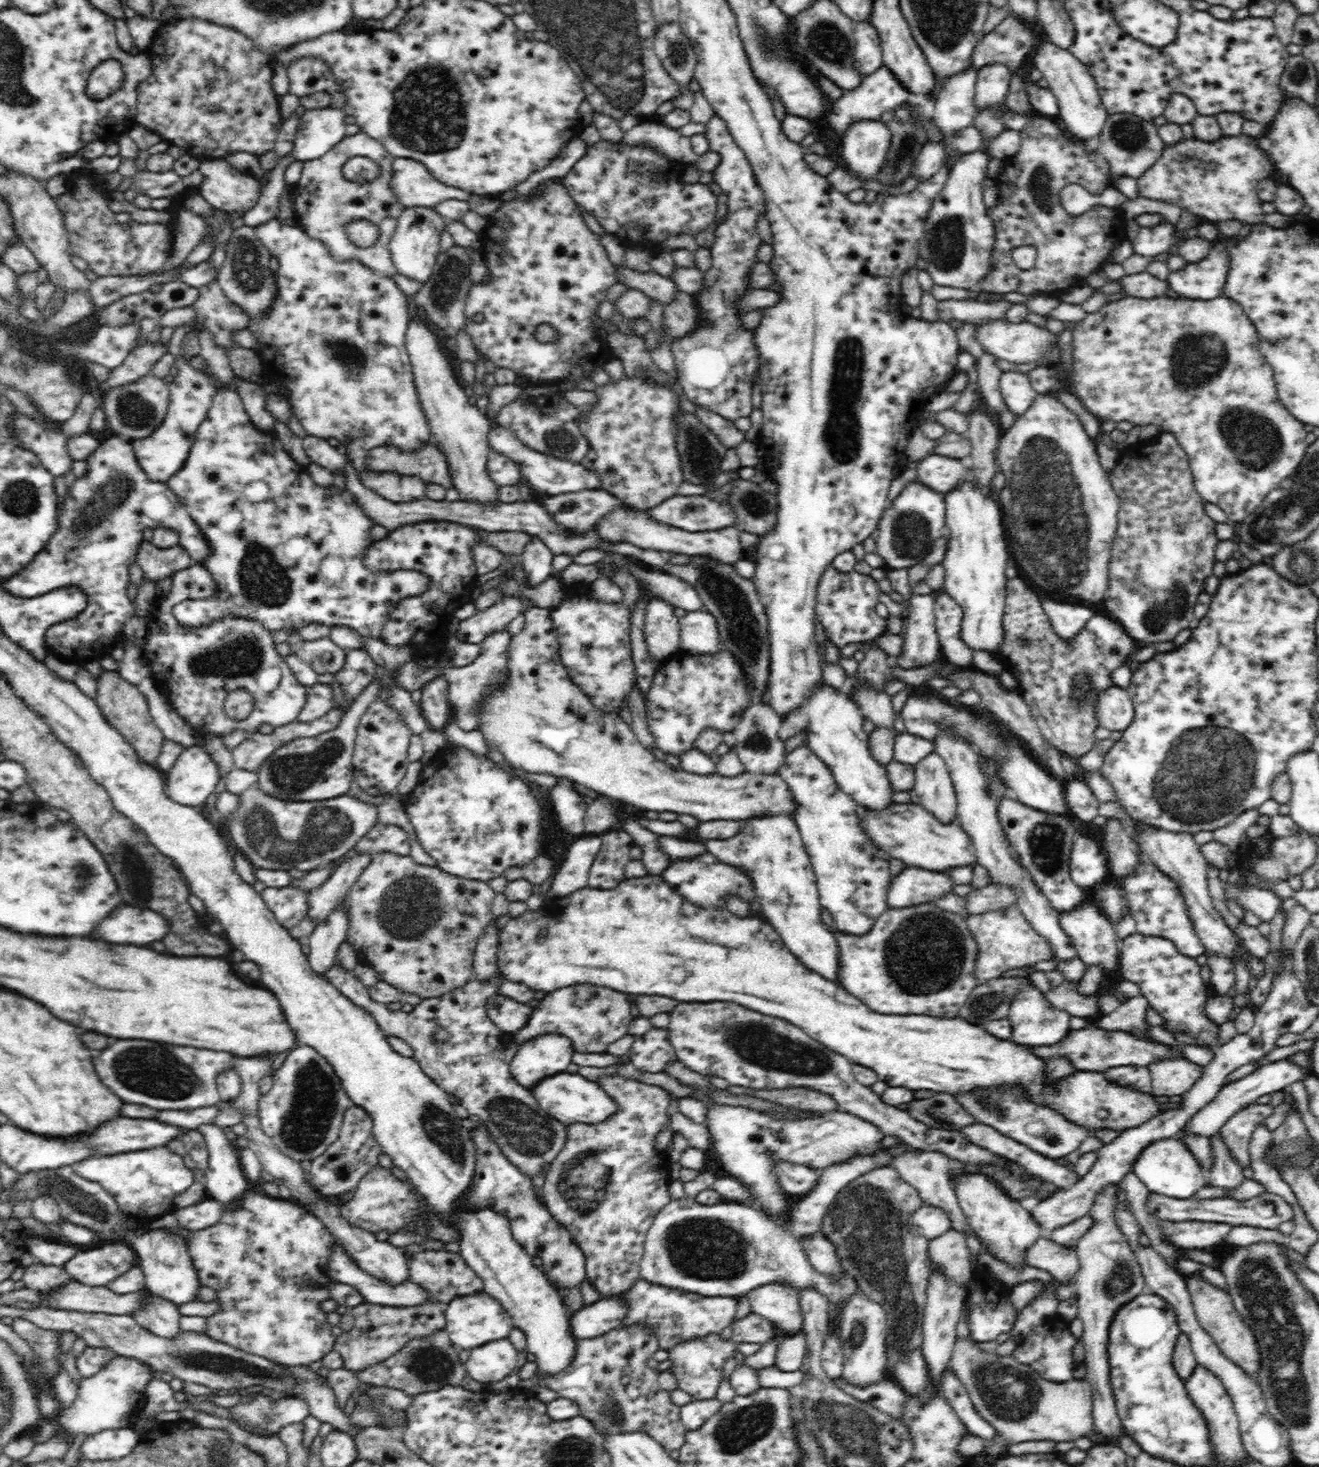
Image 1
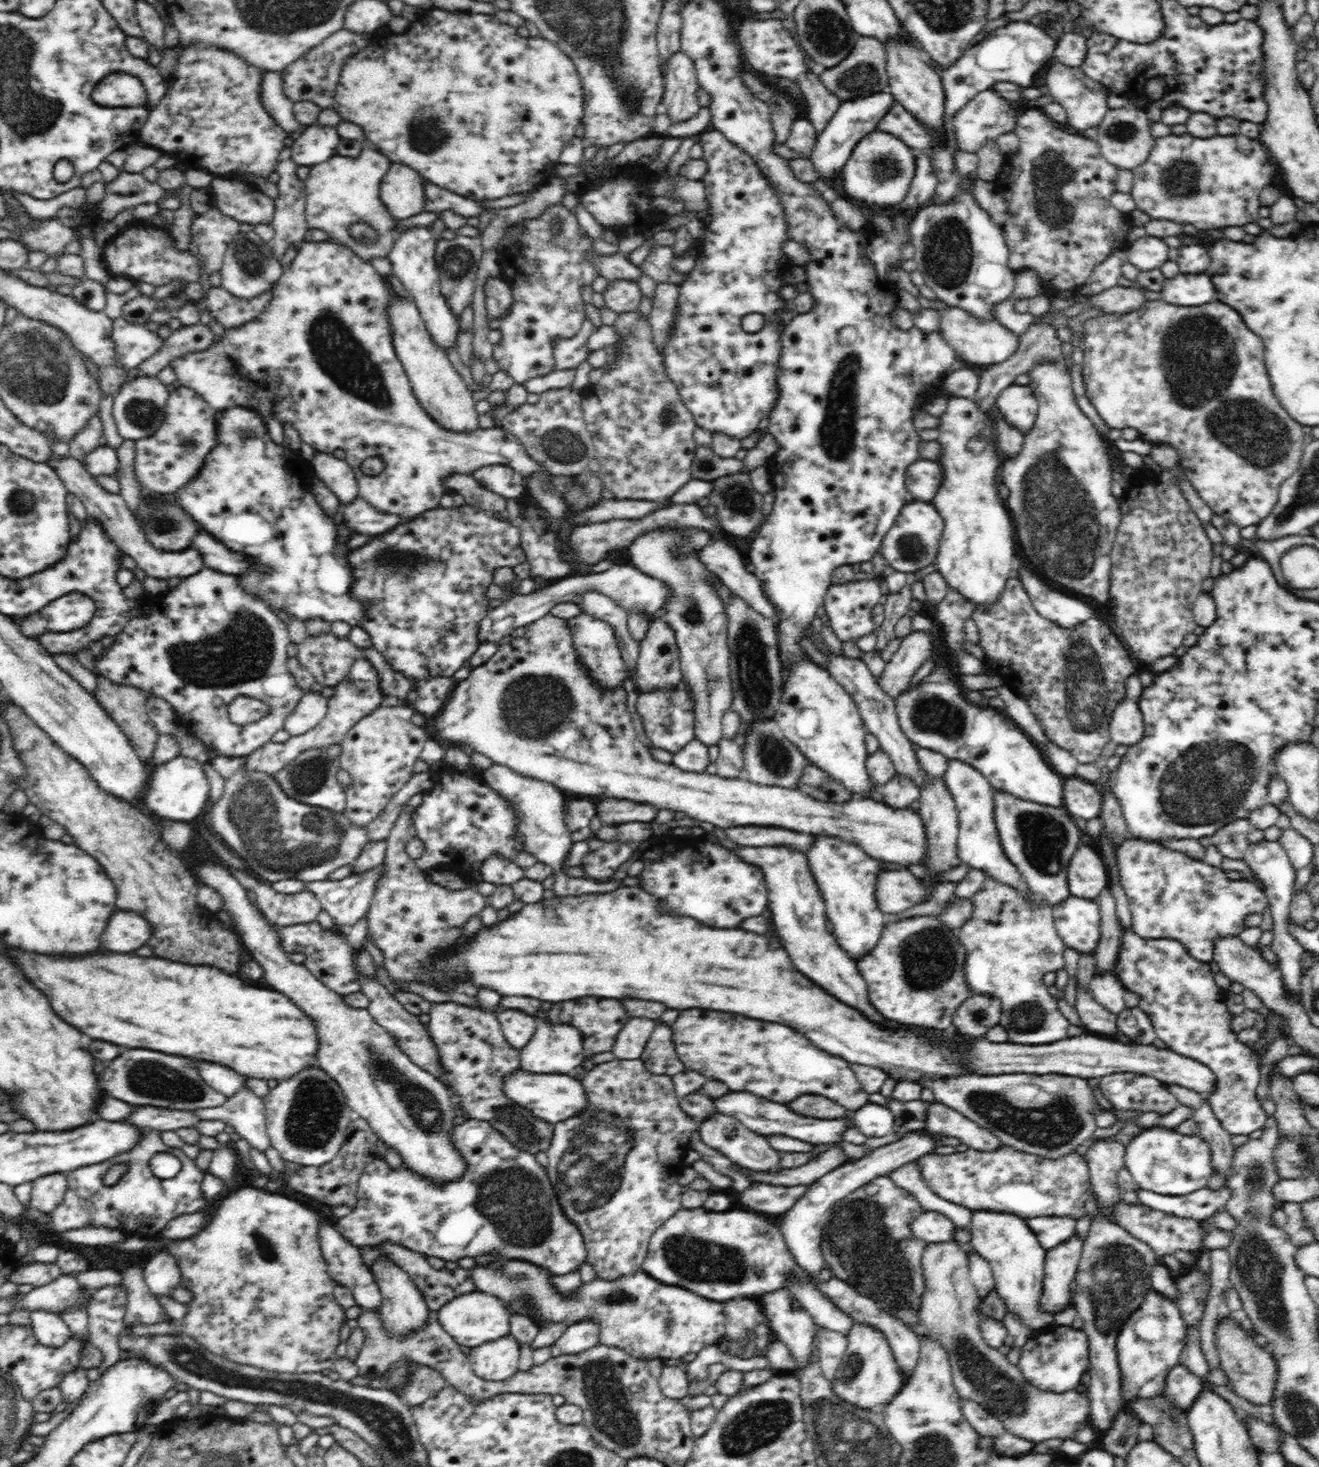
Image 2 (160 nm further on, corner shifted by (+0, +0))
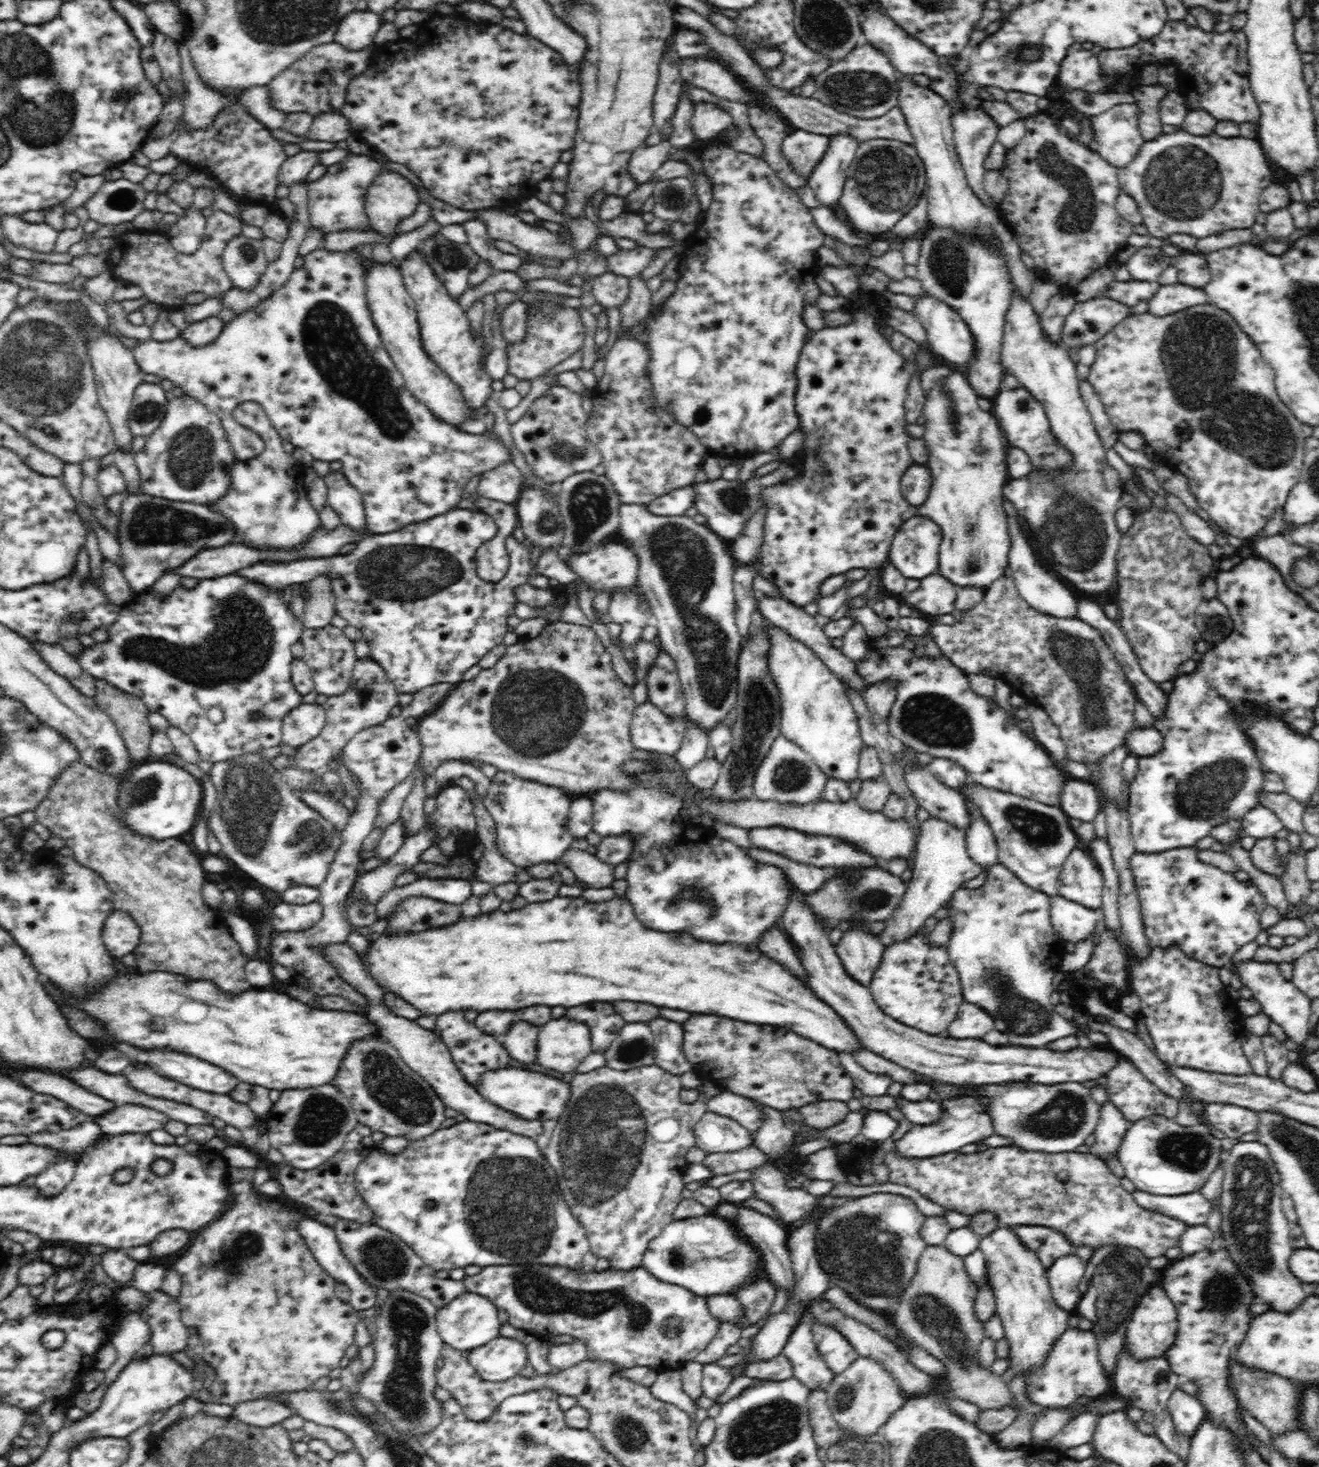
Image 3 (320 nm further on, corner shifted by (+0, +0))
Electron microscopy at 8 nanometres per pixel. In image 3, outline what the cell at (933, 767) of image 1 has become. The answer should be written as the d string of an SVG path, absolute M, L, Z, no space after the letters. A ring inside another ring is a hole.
M930 816L921 822L920 836L916 840L913 876L896 910L885 920L884 929L879 933L884 947L900 940L908 940L918 934L924 922L944 906L962 884L976 878L983 866L976 864L966 850L965 831Z

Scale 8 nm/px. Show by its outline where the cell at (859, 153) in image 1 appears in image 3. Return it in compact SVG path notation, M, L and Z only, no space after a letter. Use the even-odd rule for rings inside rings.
M872 139L860 143L856 150L839 205L855 230L881 238L918 204L926 189L924 164L912 145L897 140Z

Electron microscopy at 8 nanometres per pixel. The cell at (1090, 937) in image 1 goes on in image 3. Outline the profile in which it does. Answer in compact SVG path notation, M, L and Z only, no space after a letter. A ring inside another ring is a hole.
M1060 895L1050 897L1050 920L1064 942L1083 941L1095 932L1102 920L1100 910L1086 908Z

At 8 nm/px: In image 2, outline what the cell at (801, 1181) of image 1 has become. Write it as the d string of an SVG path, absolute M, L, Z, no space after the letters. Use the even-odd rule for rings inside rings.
M718 1113L714 1114L714 1116L710 1116L710 1118L698 1124L698 1126L702 1143L723 1153L732 1163L758 1172L773 1173L786 1170L782 1169L779 1165L782 1152L772 1149L763 1135L752 1132L752 1130L743 1126L736 1118Z

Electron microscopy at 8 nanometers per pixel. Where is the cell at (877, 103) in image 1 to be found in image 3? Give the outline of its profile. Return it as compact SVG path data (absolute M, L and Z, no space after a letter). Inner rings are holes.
M848 135L830 137L831 142L824 159L812 170L807 186L814 191L819 206L834 207L841 200L847 180L848 167L855 160L858 140Z

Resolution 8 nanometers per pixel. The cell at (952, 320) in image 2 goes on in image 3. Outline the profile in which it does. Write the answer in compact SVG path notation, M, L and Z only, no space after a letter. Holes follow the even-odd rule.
M928 294L915 297L915 307L912 314L926 331L926 345L931 352L947 362L964 364L975 355L975 340L964 319L945 302Z

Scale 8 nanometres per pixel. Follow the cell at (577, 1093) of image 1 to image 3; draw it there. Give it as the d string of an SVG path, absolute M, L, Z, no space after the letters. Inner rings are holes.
M506 1067L485 1072L480 1078L480 1084L474 1088L492 1105L510 1110L517 1116L528 1120L550 1120L550 1118L560 1118L562 1112L566 1110L570 1099L568 1086L570 1086L569 1082L538 1074L536 1069Z

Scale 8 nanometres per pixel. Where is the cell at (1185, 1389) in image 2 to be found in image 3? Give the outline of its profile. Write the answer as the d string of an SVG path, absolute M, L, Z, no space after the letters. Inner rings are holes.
M1174 1388L1168 1401L1168 1412L1171 1414L1178 1434L1194 1436L1205 1416L1203 1404L1198 1397L1184 1393L1182 1389Z

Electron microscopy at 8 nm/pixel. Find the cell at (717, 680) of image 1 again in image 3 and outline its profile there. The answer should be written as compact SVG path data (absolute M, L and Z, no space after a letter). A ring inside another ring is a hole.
M648 699L638 704L631 722L634 749L674 757L686 736L685 716L666 716Z

